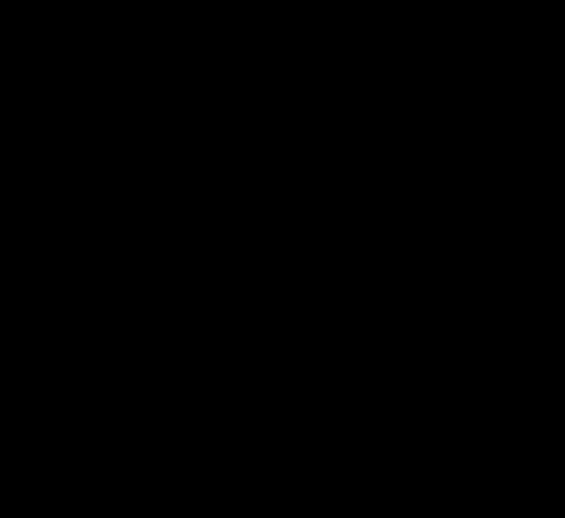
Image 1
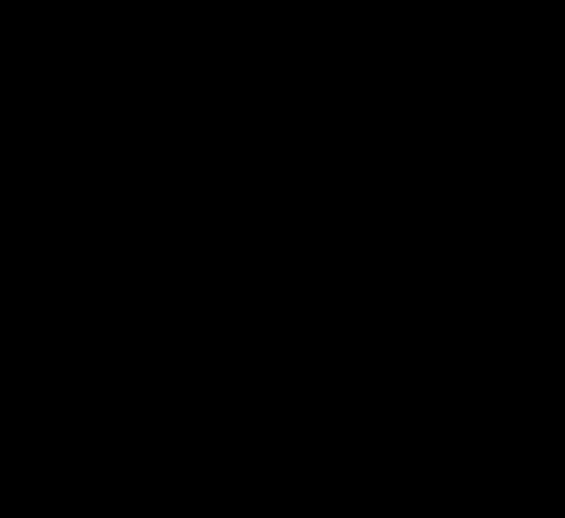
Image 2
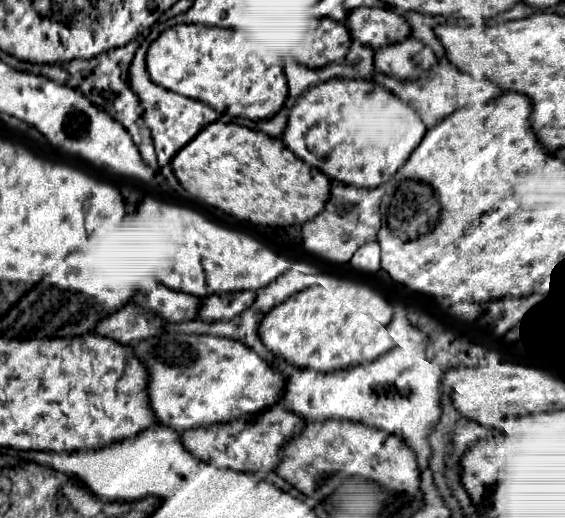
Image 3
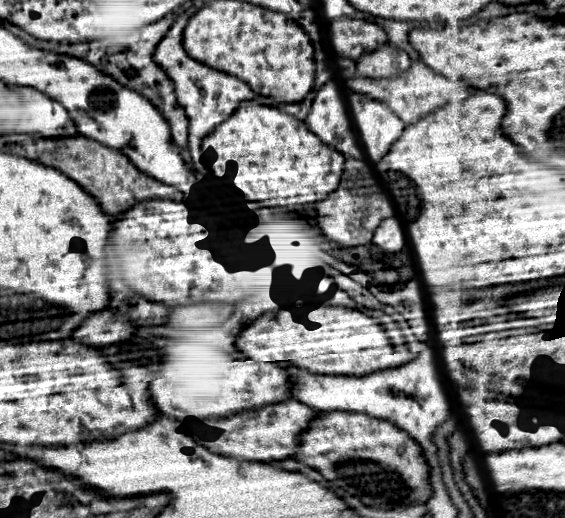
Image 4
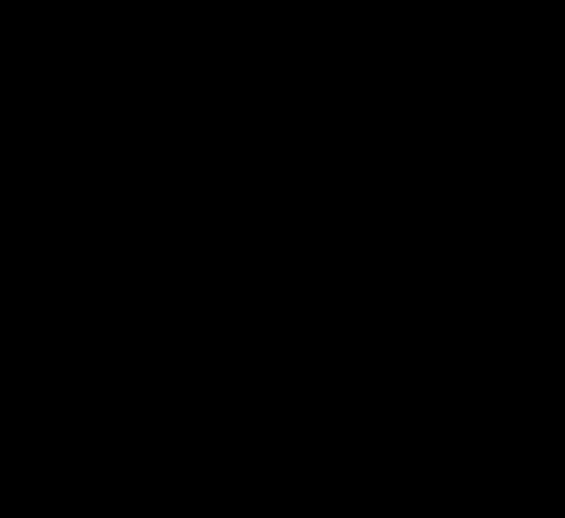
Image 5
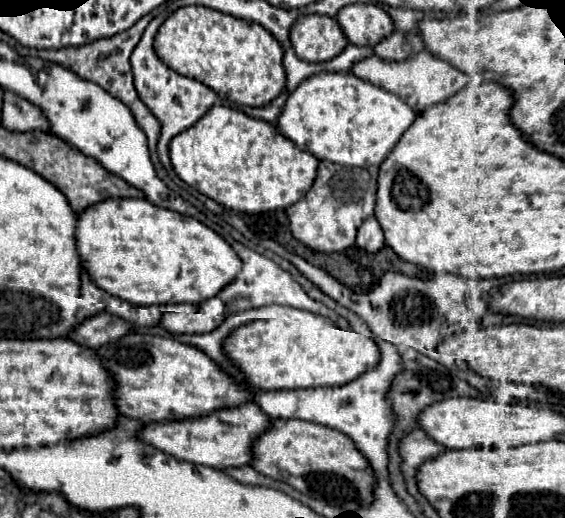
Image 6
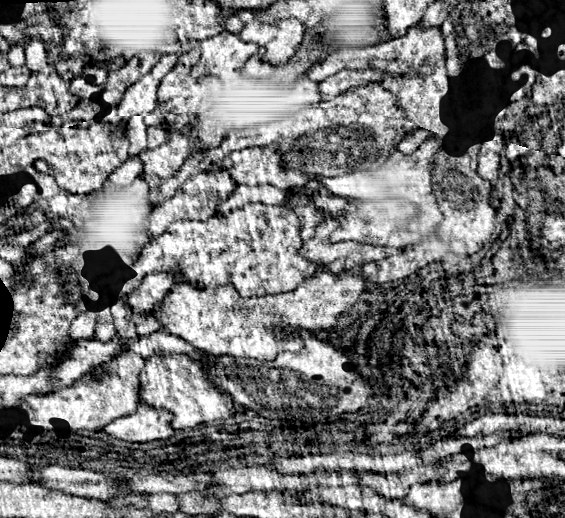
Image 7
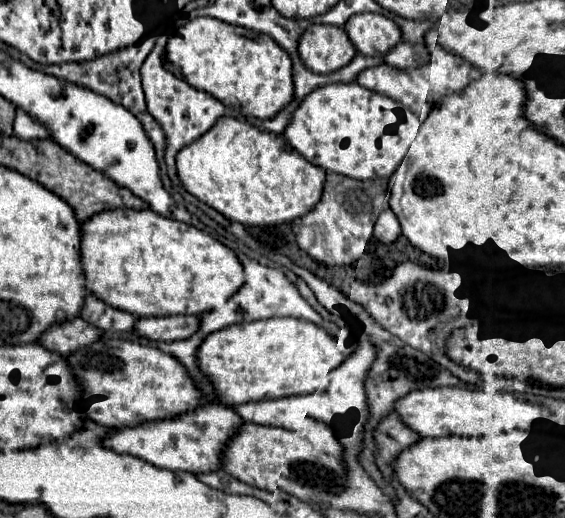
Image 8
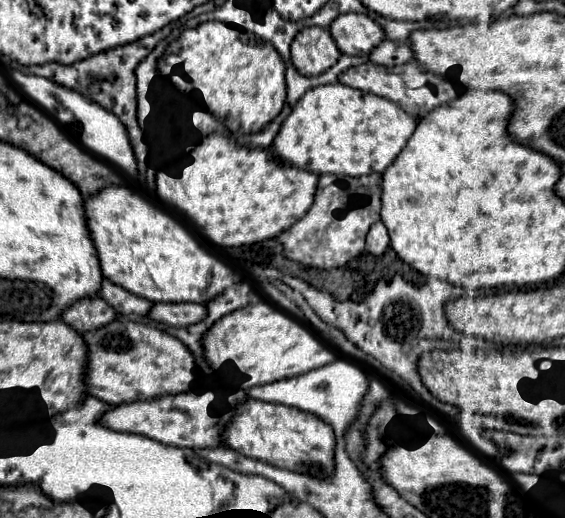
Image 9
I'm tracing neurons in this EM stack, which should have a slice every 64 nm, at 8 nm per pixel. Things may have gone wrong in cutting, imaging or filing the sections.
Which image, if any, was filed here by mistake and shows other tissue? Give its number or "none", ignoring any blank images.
7

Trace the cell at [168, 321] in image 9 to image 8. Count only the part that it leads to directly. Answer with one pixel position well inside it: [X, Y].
[177, 327]

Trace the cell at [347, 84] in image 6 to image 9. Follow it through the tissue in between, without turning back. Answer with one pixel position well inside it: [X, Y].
[339, 130]

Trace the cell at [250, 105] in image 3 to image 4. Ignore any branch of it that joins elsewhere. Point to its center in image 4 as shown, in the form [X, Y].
[271, 52]

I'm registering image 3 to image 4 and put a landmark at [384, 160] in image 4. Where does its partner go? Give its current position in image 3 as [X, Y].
[401, 170]

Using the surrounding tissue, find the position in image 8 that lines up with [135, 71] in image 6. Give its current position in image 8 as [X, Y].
[147, 82]

